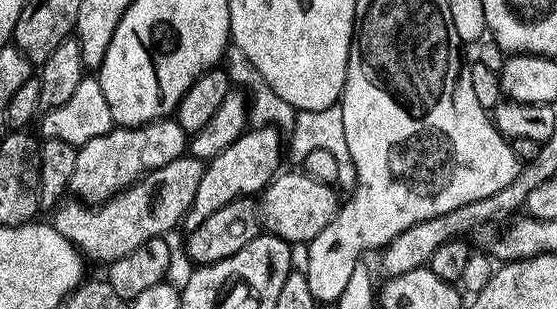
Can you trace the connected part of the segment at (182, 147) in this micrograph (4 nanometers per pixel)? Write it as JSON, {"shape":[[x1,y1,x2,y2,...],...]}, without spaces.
{"shape":[[166,117,141,127,119,127,95,137,77,148,75,174,69,182,69,191,80,202,96,205,114,199,150,171,175,161,187,151,187,132,177,124,176,118]]}

